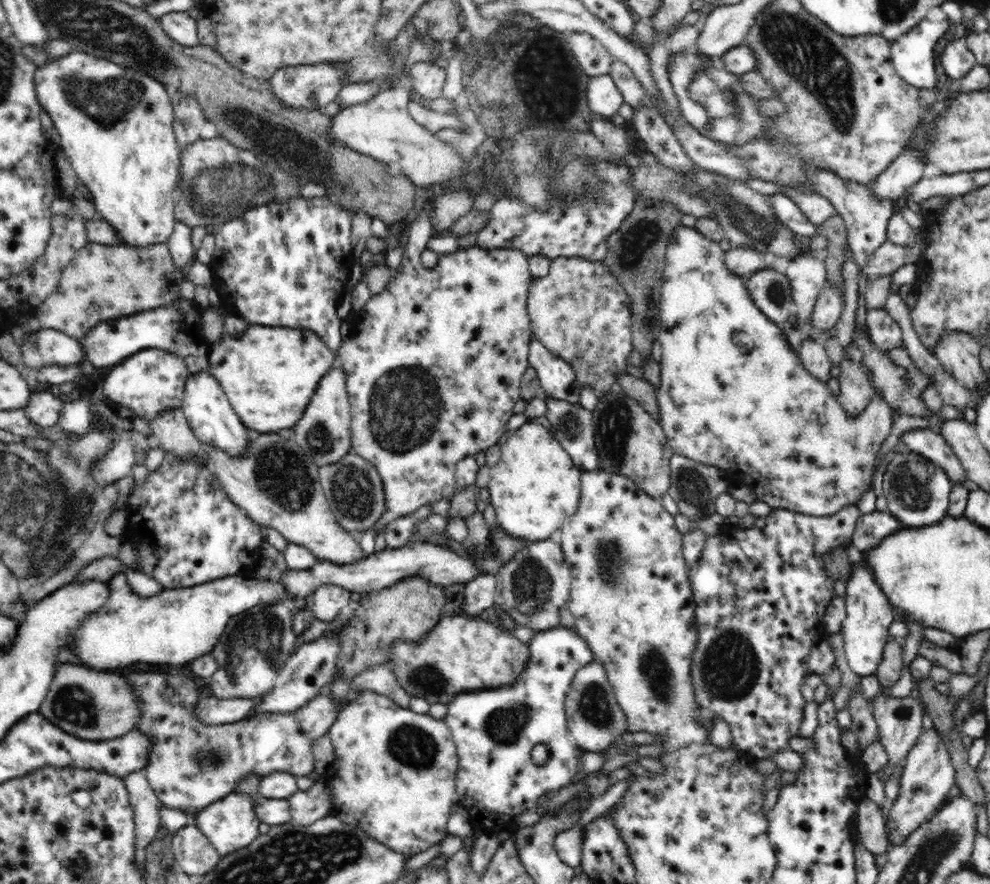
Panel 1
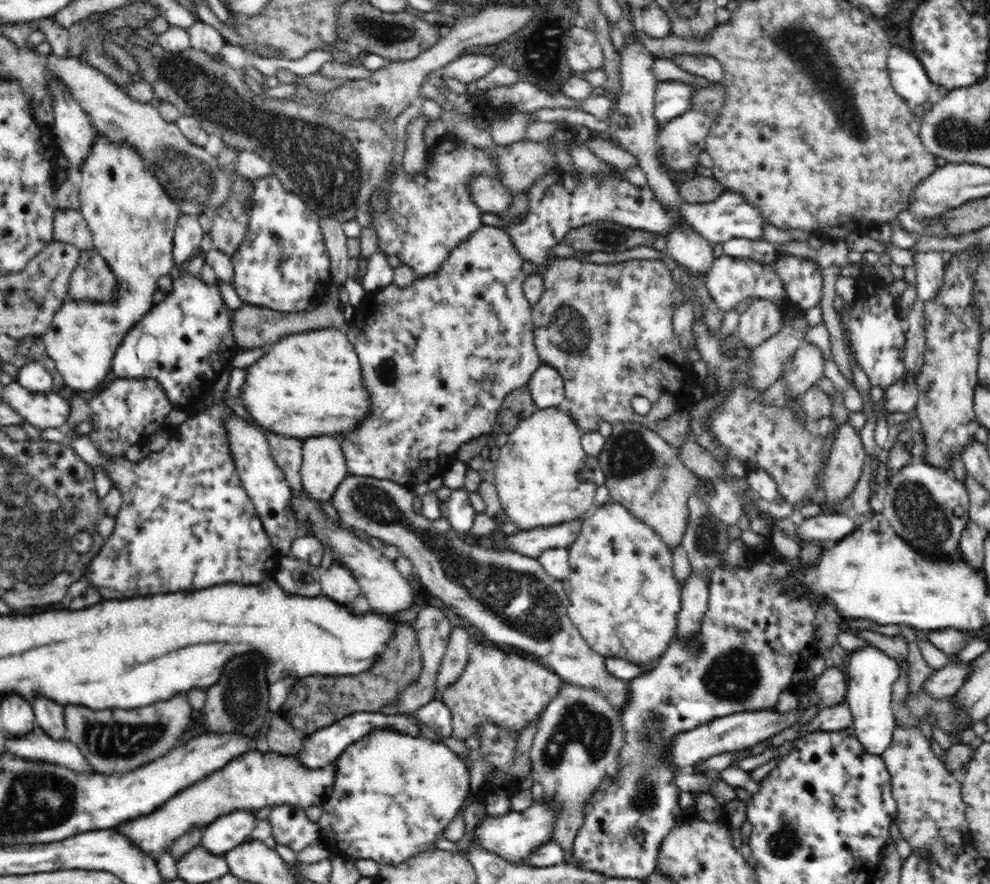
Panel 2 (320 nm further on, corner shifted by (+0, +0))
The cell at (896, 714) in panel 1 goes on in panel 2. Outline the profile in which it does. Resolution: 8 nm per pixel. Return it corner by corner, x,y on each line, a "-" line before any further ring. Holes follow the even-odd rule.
949,662
943,668
932,672
926,682
922,682
922,691
936,699
951,697
966,682
970,672
970,663

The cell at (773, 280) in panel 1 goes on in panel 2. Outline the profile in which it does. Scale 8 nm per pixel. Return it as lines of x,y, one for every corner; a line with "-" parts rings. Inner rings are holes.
763,298
751,299
748,301
748,308
740,314
735,334
740,338
741,344
752,351
780,331
782,318
779,305

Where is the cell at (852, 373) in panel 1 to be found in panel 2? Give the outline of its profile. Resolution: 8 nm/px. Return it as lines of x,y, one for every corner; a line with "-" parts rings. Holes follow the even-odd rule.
849,420
838,428
835,432
834,441
831,445
829,459
823,470
824,476
824,500
822,505
836,506
840,504
844,498
848,497
858,485
859,479
863,474
864,460
866,454
861,441
861,435
850,425

